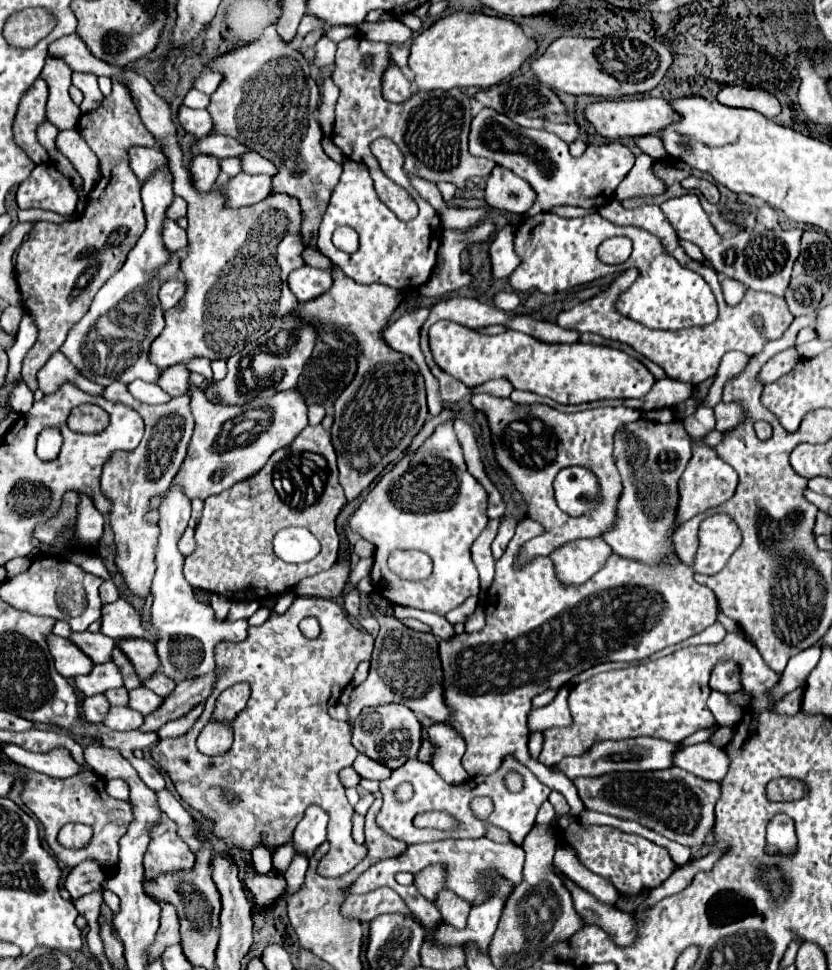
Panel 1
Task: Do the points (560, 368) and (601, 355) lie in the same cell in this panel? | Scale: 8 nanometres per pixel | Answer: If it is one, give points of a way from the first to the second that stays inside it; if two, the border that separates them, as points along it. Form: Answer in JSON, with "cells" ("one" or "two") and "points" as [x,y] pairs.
{"cells":"one","points":[[587,367]]}

